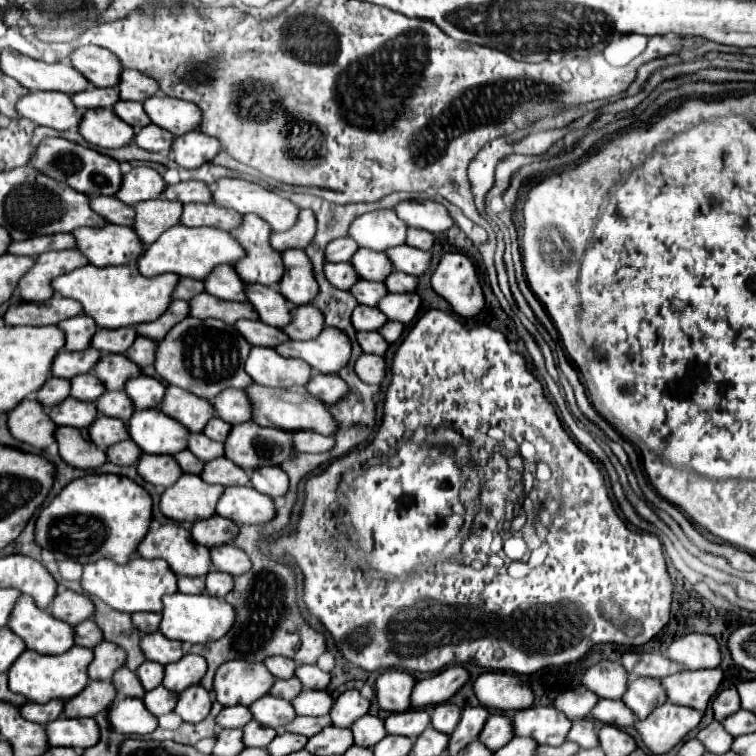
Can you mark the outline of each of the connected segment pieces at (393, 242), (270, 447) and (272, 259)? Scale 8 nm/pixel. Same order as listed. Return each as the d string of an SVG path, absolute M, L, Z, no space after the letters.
M378 209L364 213L350 225L350 237L366 249L372 251L386 251L390 247L406 243L408 225L396 217L394 209Z
M254 421L234 425L226 439L226 457L246 471L266 465L284 465L296 457L292 433L274 427L260 427Z
M244 215L242 225L232 231L232 237L236 237L246 251L246 257L234 265L244 283L280 283L280 277L284 275L284 261L280 261L280 253L268 245L270 233L270 225L258 215Z

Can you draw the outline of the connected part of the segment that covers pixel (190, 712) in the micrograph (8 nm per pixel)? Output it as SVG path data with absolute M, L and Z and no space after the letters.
M192 685L180 693L176 713L188 723L200 723L212 709L210 693L202 685Z

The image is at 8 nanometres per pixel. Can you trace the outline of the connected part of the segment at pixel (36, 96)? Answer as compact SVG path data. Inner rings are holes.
M34 91L22 97L16 105L18 113L36 125L46 125L58 131L68 131L78 127L84 109L76 109L72 99L66 93L58 91Z

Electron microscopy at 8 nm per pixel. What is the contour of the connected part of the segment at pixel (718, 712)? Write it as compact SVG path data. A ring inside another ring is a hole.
M728 687L724 691L720 691L712 703L714 707L714 717L716 721L722 721L724 717L730 717L732 713L736 713L740 709L740 697L736 687Z

